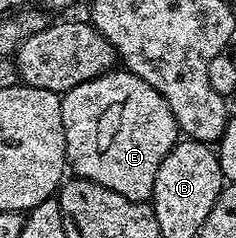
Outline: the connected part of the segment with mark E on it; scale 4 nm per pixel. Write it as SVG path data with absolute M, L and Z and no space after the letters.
M114 70L105 72L93 80L83 82L79 86L72 88L69 92L64 93L61 96L61 109L63 110L63 134L65 135L65 163L68 171L74 177L90 180L99 186L107 186L107 190L115 190L115 194L123 194L123 198L131 198L132 200L140 200L142 202L148 201L153 194L155 174L159 174L159 166L163 162L163 158L167 158L167 154L174 148L179 139L179 129L175 118L171 114L171 106L167 106L167 102L159 94L159 90L147 86L147 82L143 82L143 78L133 75L128 70Z

